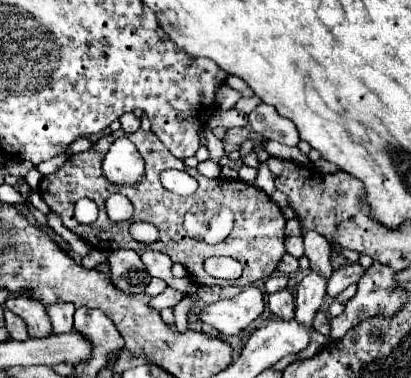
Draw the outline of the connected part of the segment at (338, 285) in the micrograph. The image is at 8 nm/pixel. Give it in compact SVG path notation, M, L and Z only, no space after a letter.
M351 261L341 265L339 269L333 269L333 273L327 281L327 299L335 299L345 287L349 287L351 283L357 283L359 277L363 275L363 271L365 269L359 263L351 263Z

